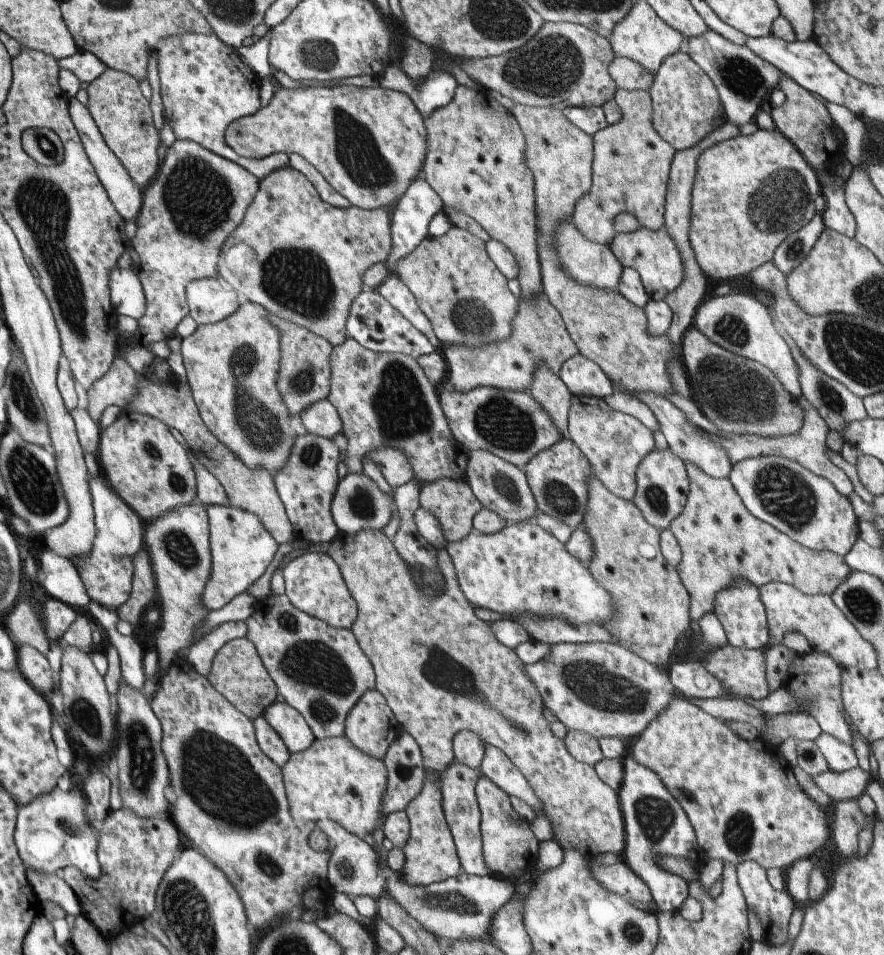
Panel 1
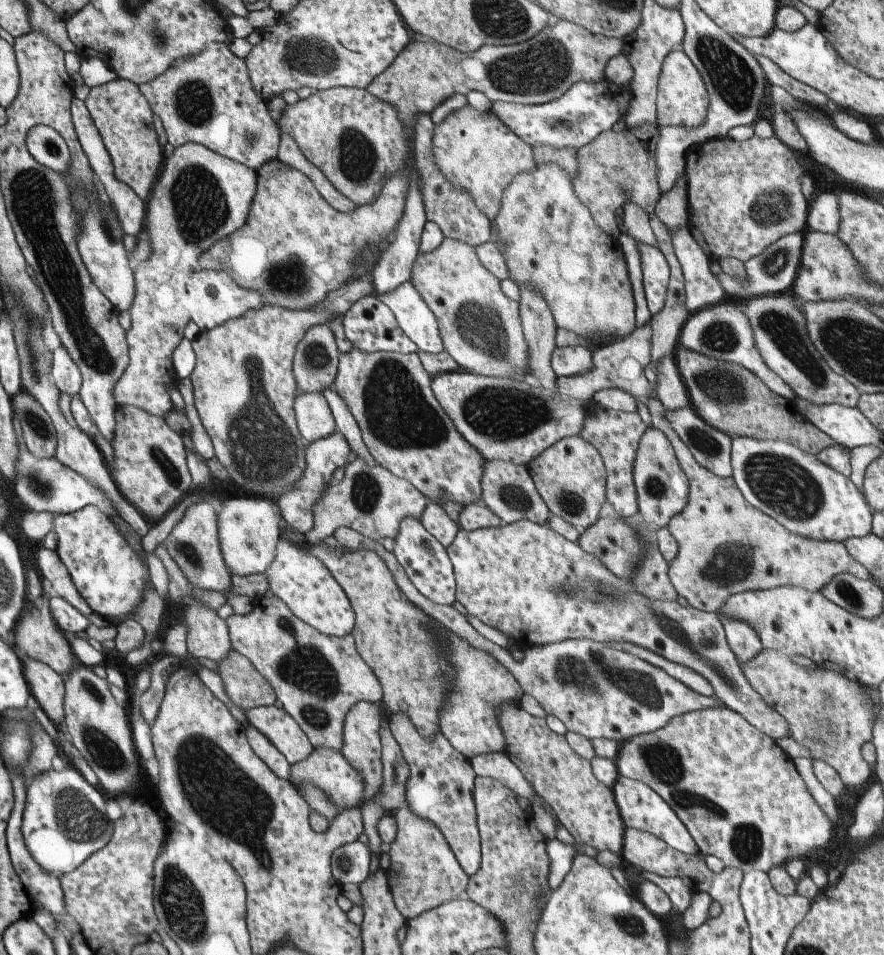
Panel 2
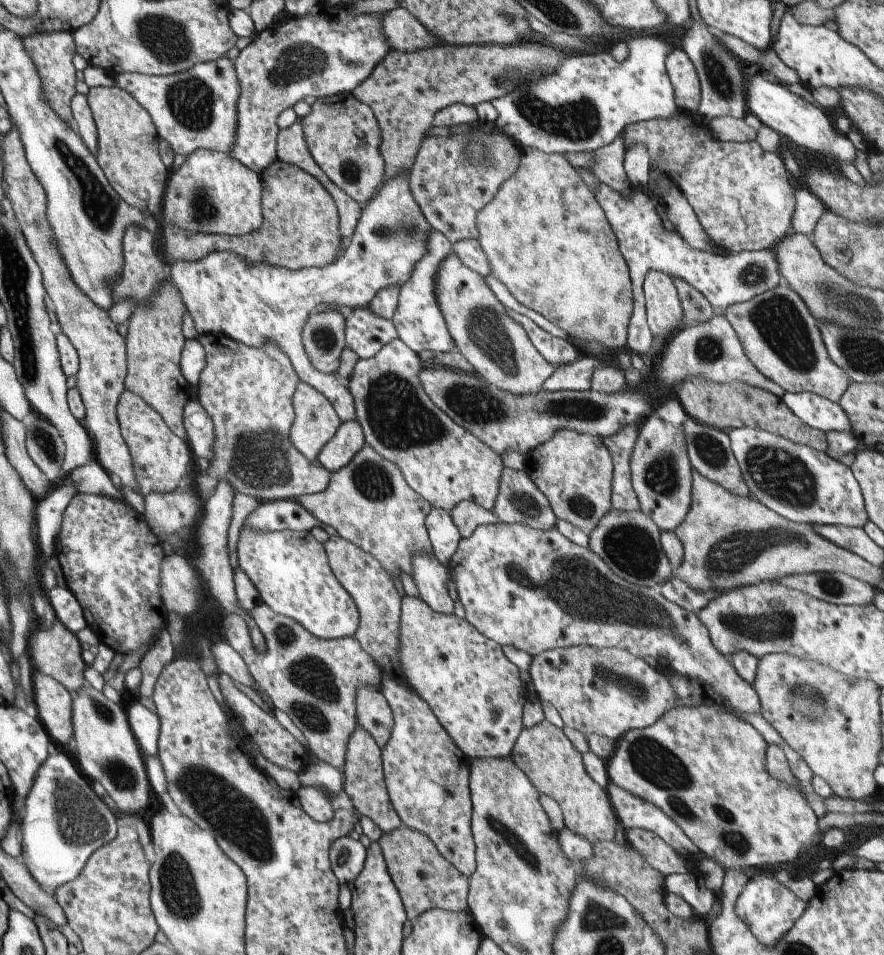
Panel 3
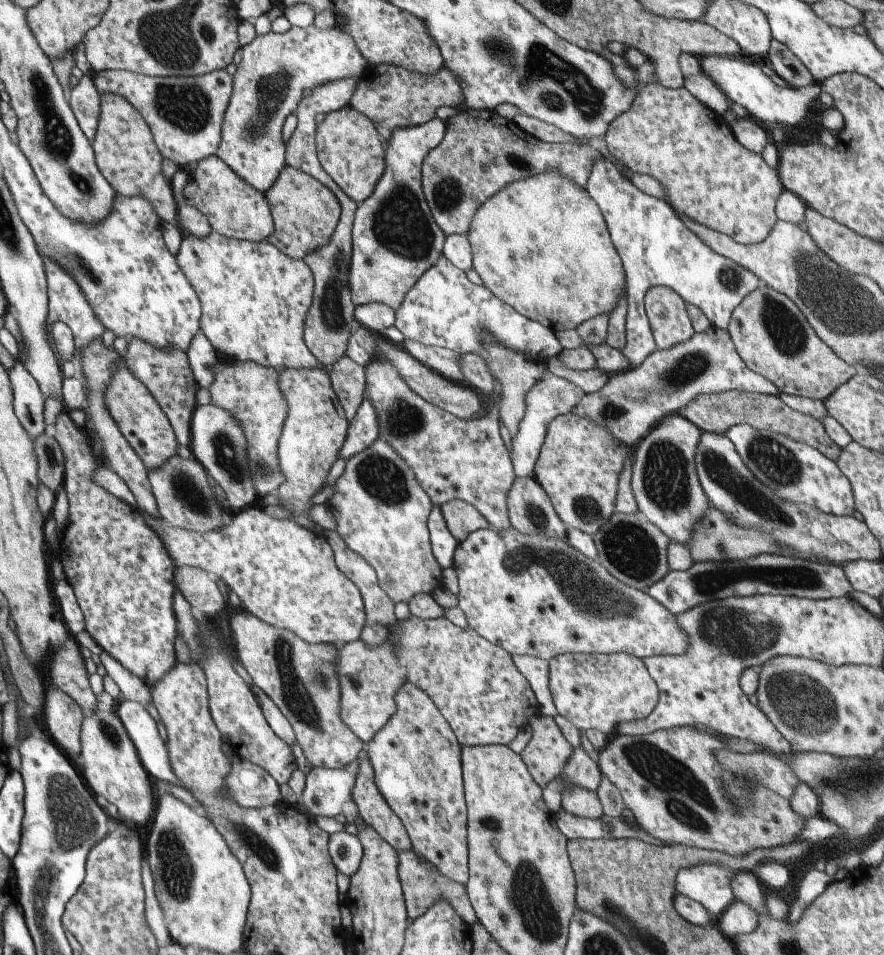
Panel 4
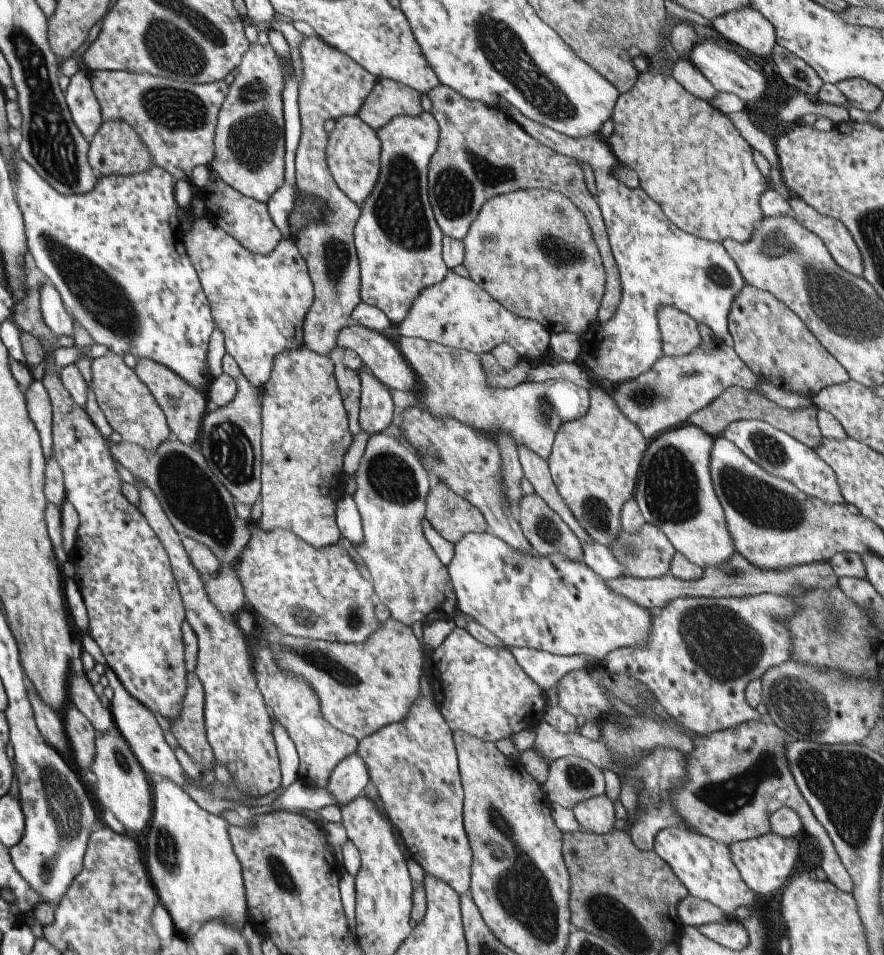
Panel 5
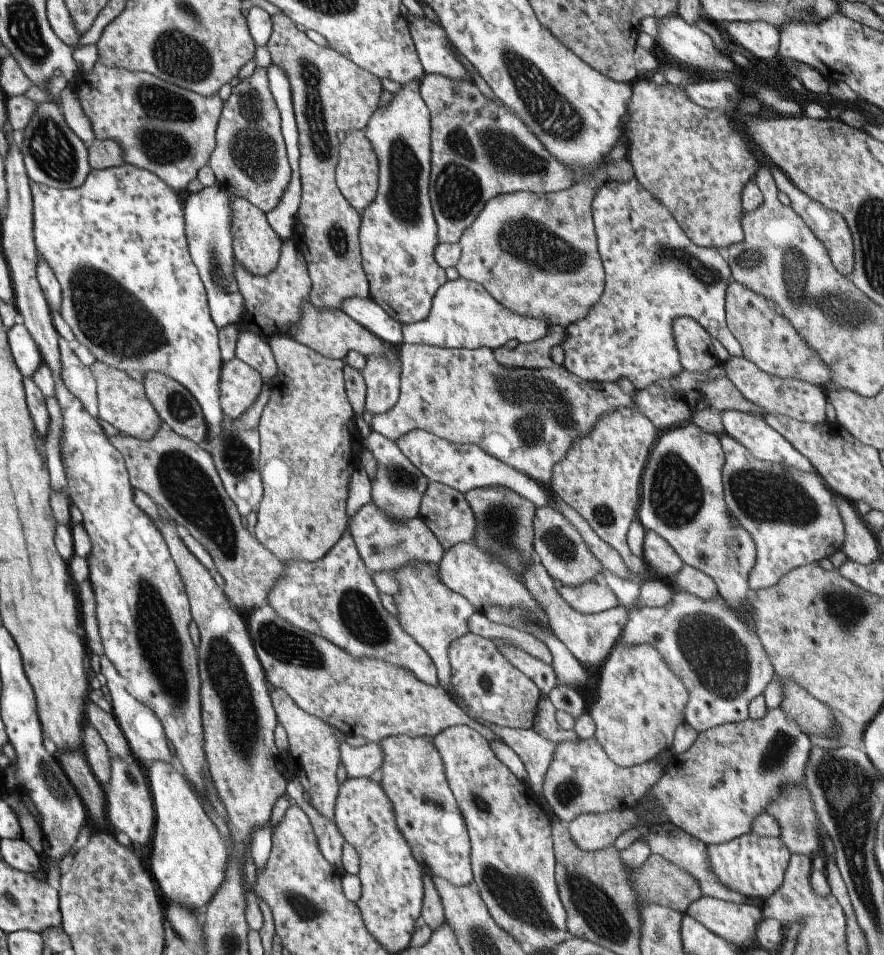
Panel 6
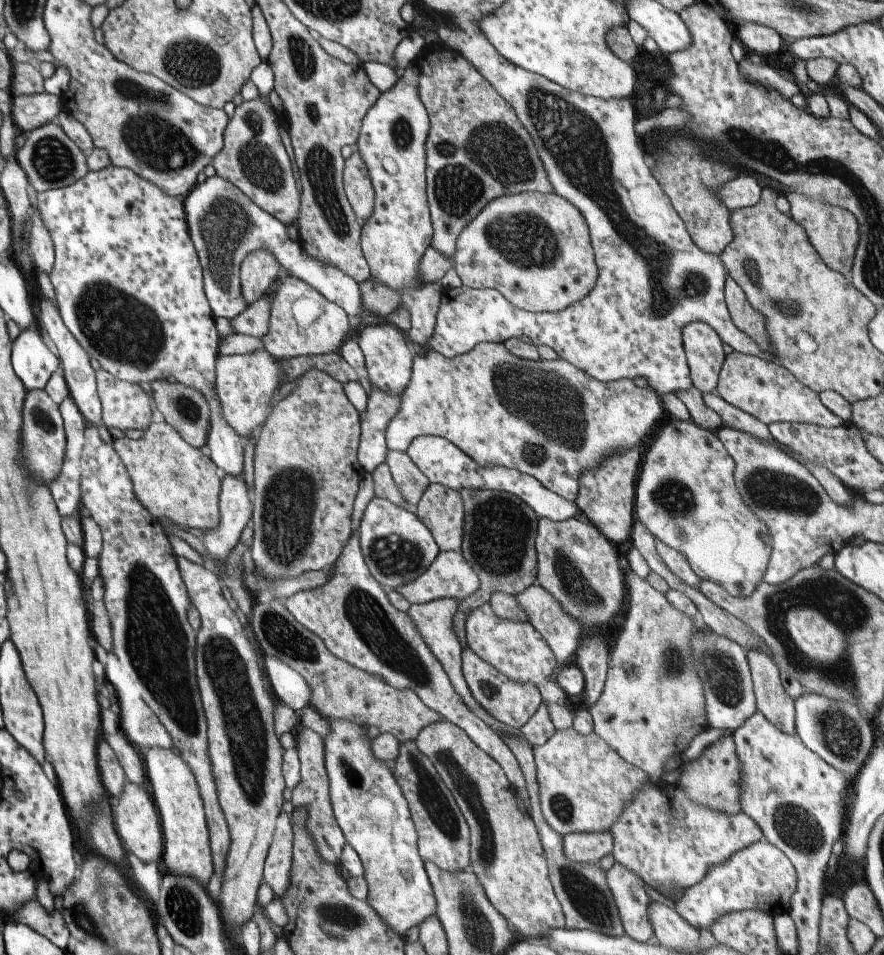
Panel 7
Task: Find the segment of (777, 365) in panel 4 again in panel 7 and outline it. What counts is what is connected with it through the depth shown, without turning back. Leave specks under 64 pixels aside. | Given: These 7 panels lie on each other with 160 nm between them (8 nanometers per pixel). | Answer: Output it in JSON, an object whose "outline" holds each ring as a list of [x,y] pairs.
{"outline":[[[729,276],[724,280],[724,301],[731,322],[743,334],[746,334],[765,353],[773,354],[773,362],[776,361],[775,352],[772,350],[770,338],[764,329],[764,318],[758,310],[755,310],[747,301],[744,292],[739,285]]]}

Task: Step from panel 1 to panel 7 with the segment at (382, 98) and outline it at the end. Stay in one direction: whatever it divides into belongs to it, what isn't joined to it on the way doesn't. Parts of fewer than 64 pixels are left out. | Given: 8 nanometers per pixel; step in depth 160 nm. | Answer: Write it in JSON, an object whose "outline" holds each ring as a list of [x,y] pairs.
{"outline":[[[353,146],[351,155],[344,160],[342,185],[348,203],[359,223],[371,214],[374,205],[374,190],[365,163]]]}

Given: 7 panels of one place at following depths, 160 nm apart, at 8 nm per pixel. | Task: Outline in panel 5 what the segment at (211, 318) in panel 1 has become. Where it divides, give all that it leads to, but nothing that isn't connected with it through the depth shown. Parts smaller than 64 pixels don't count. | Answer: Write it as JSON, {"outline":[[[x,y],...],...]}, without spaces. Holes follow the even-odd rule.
{"outline":[[[425,111],[416,117],[393,117],[376,131],[380,140],[380,171],[369,196],[359,206],[360,213],[352,235],[358,258],[360,302],[377,307],[391,325],[400,323],[406,317],[413,298],[421,289],[439,282],[448,272],[442,259],[443,234],[428,201],[426,181],[428,164],[437,146],[438,132],[437,121]],[[206,216],[193,218],[190,230],[187,229],[182,234],[183,246],[193,267],[196,270],[198,281],[200,282],[203,294],[207,299],[208,305],[210,306],[210,313],[212,321],[214,322],[214,330],[218,329],[223,337],[224,352],[227,353],[237,363],[239,370],[242,375],[249,381],[251,386],[255,389],[261,388],[262,385],[267,382],[269,374],[272,369],[272,362],[276,354],[282,351],[293,351],[294,348],[301,348],[302,344],[302,324],[304,316],[308,311],[308,308],[312,305],[312,282],[310,281],[308,272],[306,270],[306,264],[298,250],[295,248],[294,241],[281,238],[281,240],[273,247],[273,250],[268,255],[260,255],[259,253],[251,252],[246,248],[243,248],[237,240],[231,238],[224,230],[221,230],[217,225],[213,224],[211,220],[208,220]]]}

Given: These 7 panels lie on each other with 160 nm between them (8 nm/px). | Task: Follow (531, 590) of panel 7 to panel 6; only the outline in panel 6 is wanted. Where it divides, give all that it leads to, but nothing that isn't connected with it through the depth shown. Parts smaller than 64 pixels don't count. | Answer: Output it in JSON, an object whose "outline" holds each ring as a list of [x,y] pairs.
{"outline":[[[602,578],[581,583],[580,586],[562,586],[556,589],[561,598],[574,610],[581,614],[598,613],[618,605],[615,593]]]}

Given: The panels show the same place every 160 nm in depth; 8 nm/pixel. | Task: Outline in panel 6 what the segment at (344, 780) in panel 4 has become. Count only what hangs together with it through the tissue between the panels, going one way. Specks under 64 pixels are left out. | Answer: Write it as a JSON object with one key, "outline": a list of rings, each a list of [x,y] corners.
{"outline":[[[341,740],[338,744],[340,761],[343,764],[347,779],[371,776],[382,763],[382,752],[377,743],[367,743],[359,747],[351,747]]]}

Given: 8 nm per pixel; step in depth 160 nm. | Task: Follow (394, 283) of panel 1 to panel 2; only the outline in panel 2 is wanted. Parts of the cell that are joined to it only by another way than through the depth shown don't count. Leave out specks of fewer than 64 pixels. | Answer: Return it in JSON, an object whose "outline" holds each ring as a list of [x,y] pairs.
{"outline":[[[408,280],[393,291],[377,296],[393,313],[399,328],[417,350],[438,353],[444,350],[436,318]]]}

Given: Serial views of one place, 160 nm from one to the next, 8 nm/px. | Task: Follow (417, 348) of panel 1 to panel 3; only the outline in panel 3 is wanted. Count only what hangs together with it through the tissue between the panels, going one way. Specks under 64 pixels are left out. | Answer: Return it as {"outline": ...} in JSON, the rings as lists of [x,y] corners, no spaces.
{"outline":[[[368,307],[346,311],[344,316],[344,339],[359,359],[373,356],[385,343],[397,339],[391,320],[376,315]]]}

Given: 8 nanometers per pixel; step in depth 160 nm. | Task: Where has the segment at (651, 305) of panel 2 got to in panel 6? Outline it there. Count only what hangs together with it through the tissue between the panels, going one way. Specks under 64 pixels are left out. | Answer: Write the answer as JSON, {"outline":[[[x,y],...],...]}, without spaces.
{"outline":[[[675,317],[672,320],[672,335],[683,369],[706,373],[719,360],[713,354],[710,334],[692,318]]]}

